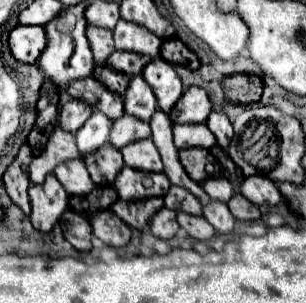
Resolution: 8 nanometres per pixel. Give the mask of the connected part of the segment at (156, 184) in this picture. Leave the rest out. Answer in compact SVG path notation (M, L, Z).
M123 167L115 179L115 189L123 201L139 201L147 197L163 197L171 183L165 173L135 171L133 167Z

